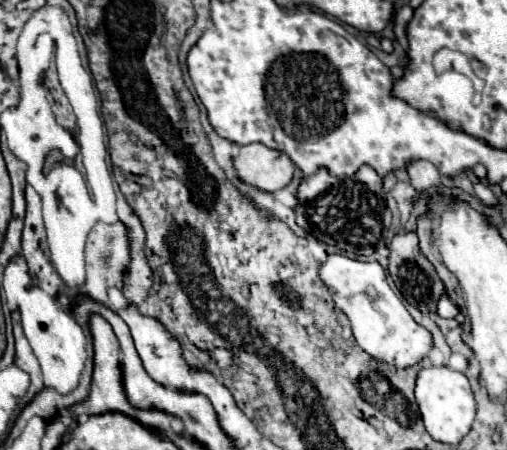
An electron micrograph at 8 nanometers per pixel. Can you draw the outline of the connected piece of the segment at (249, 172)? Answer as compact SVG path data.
M247 144L233 156L233 168L241 182L263 192L273 192L291 182L295 164L281 152L275 154L275 150L263 144Z

